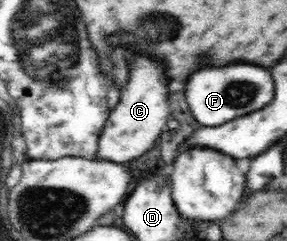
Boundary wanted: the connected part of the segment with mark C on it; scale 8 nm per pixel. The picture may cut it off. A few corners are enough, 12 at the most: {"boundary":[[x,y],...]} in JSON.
{"boundary":[[127,57],[131,79],[97,139],[100,160],[132,161],[170,119],[168,81]]}

